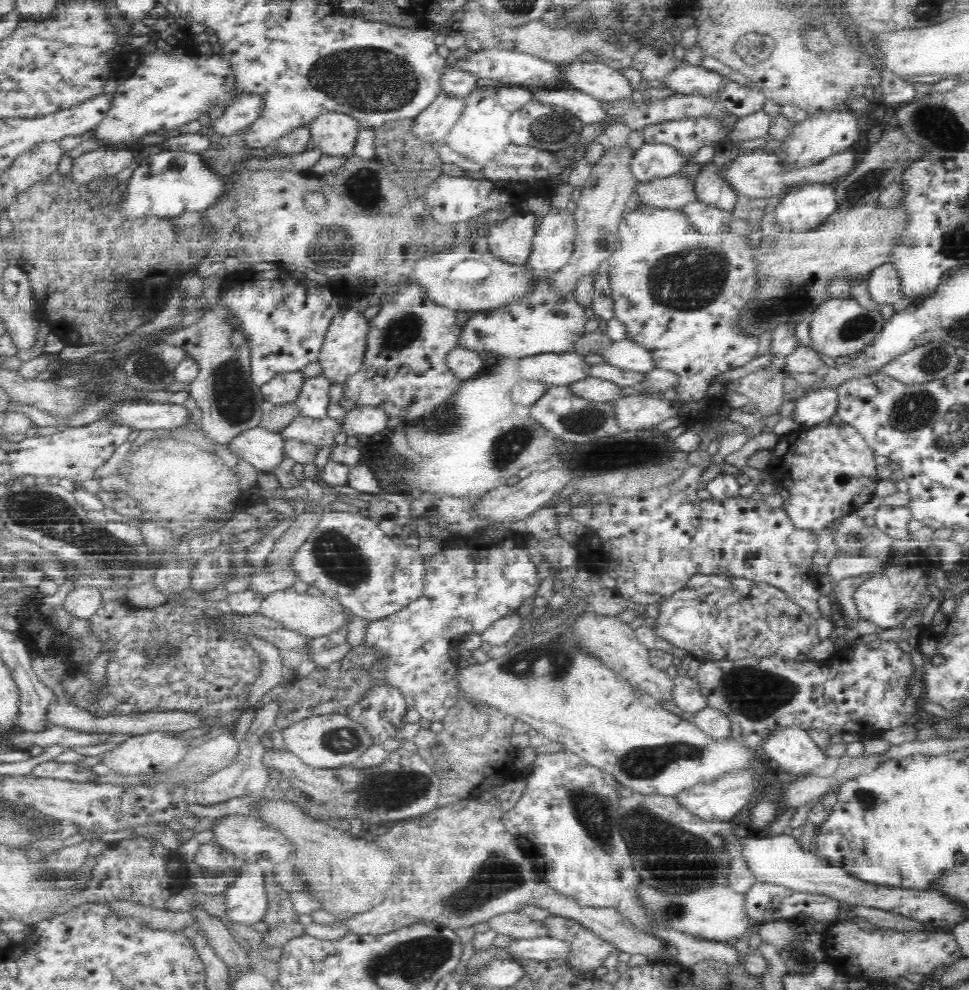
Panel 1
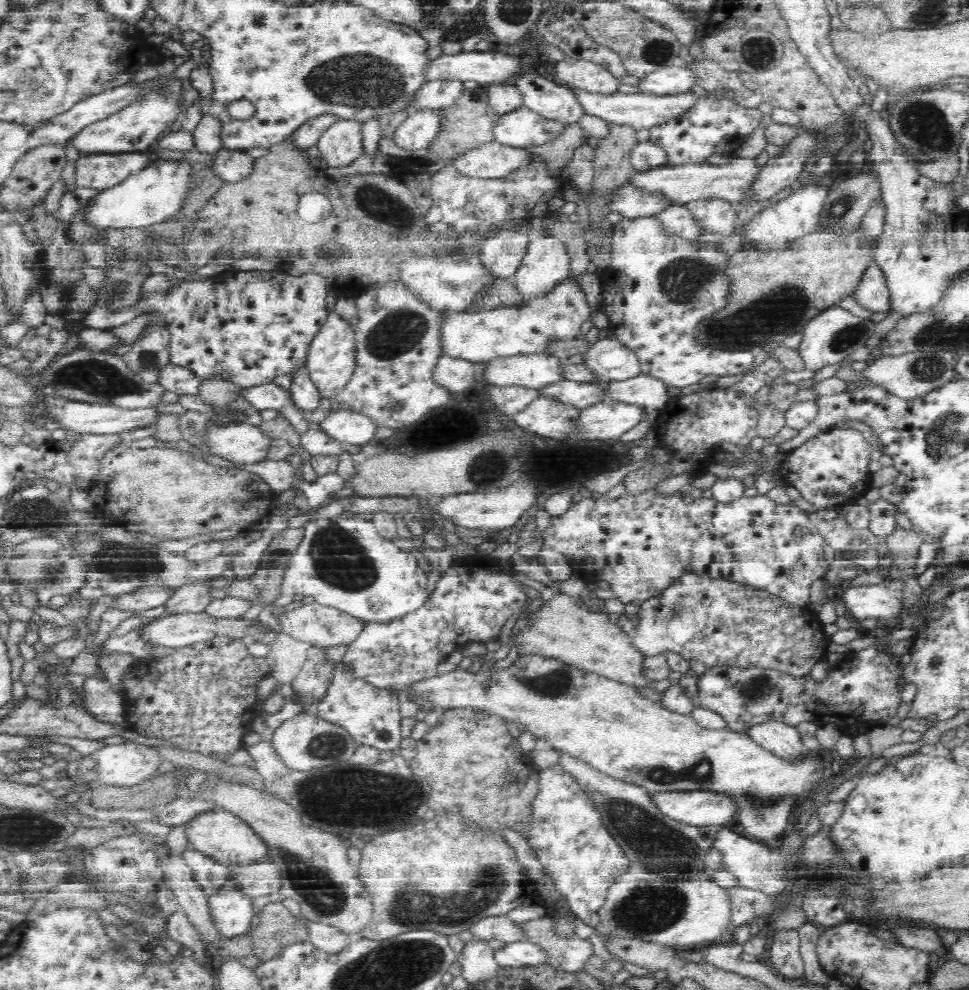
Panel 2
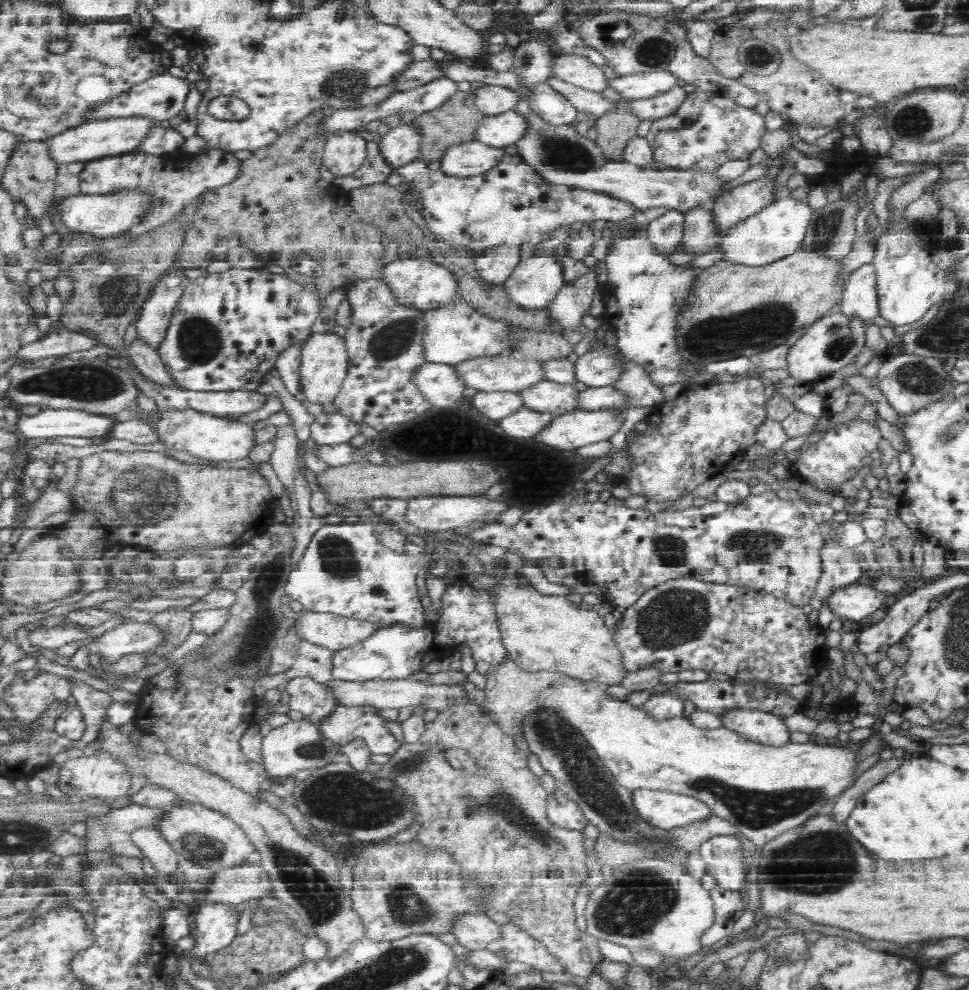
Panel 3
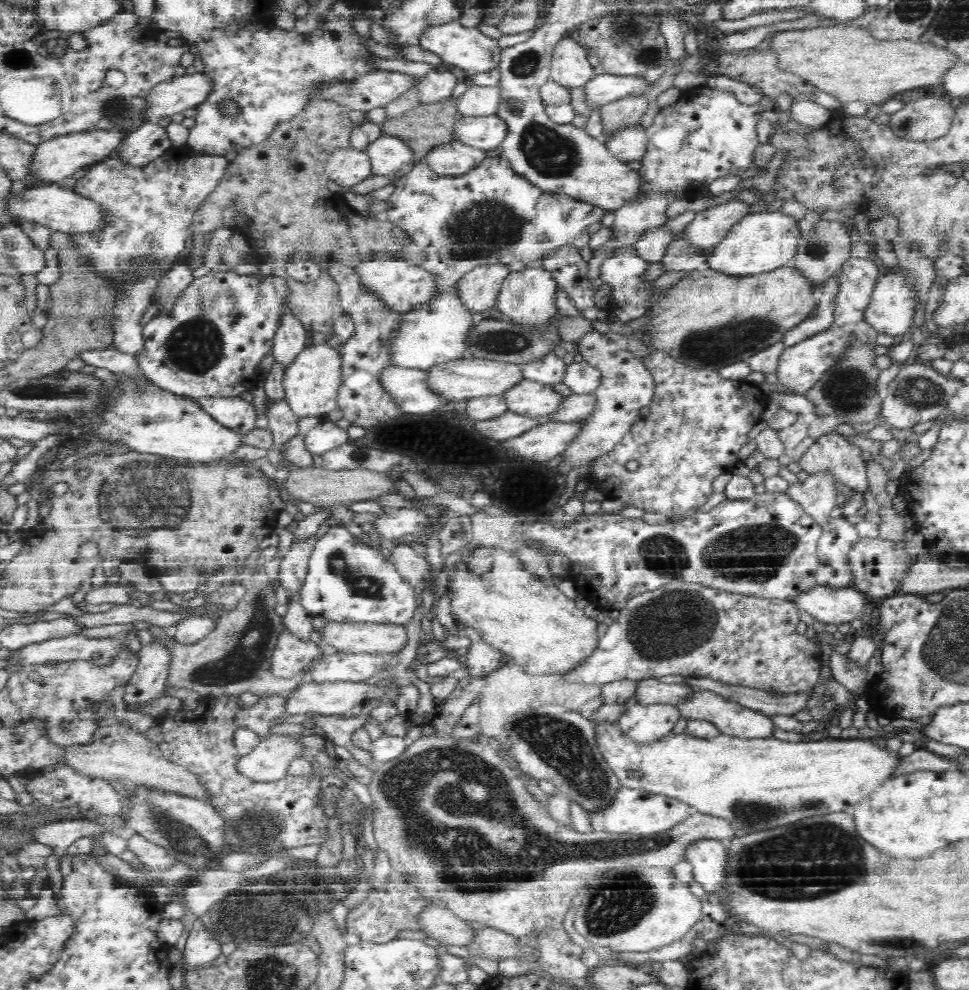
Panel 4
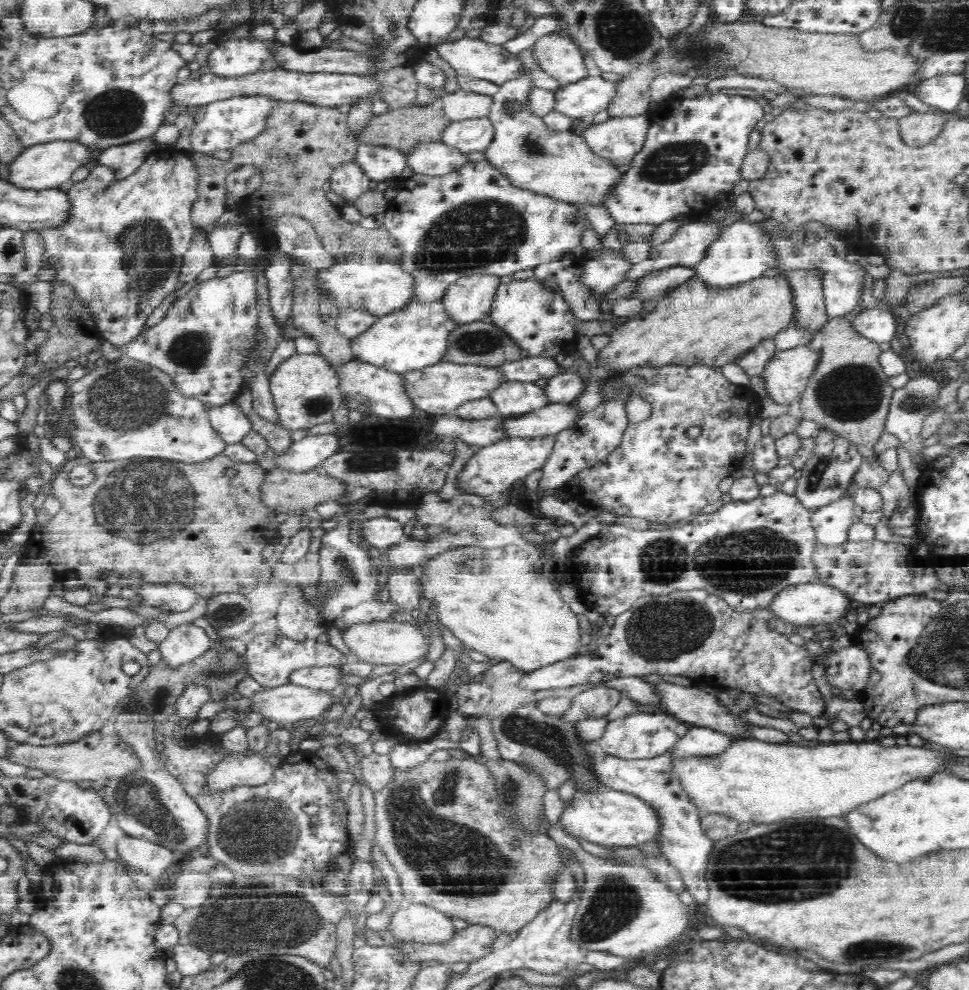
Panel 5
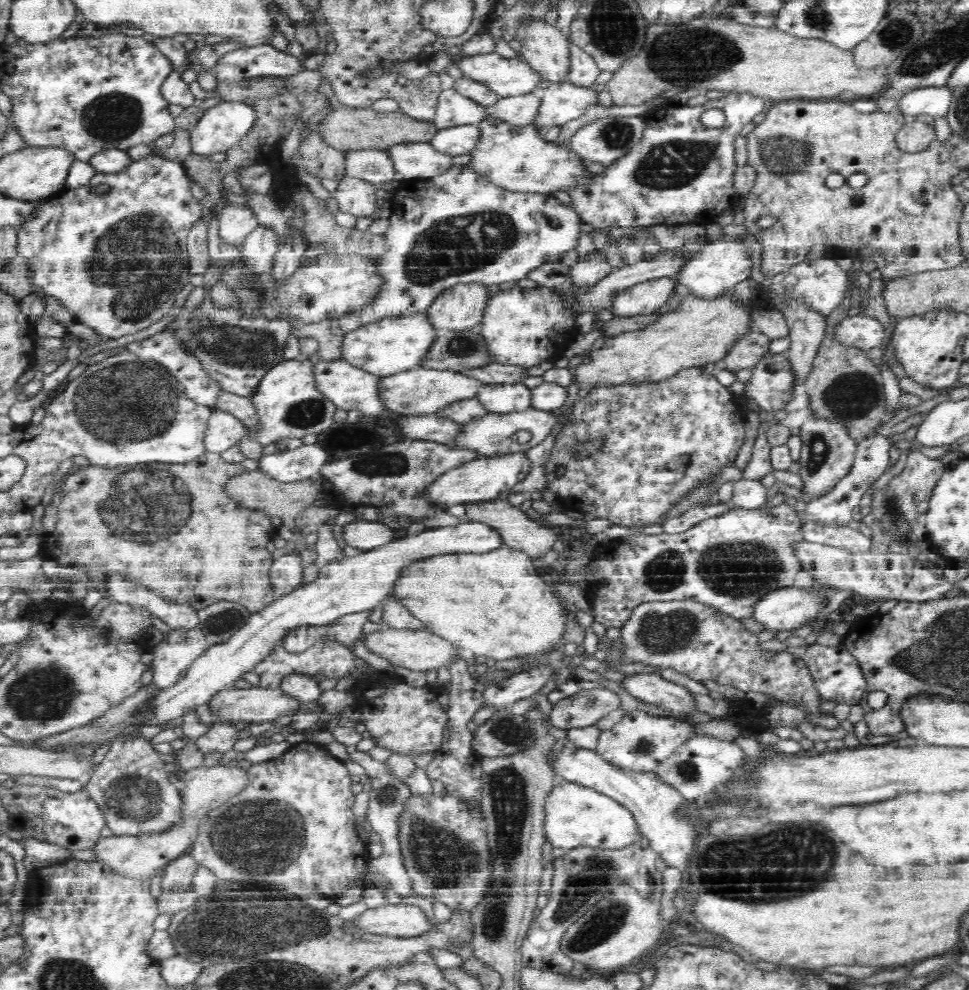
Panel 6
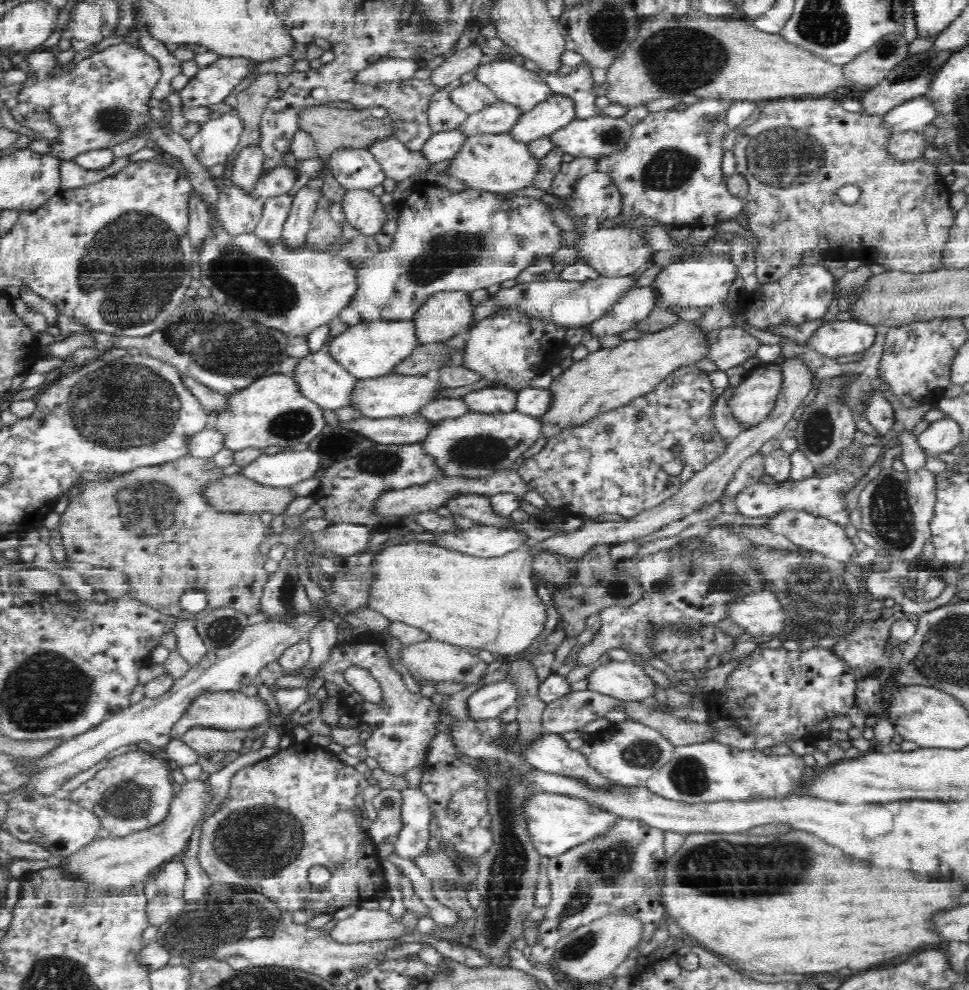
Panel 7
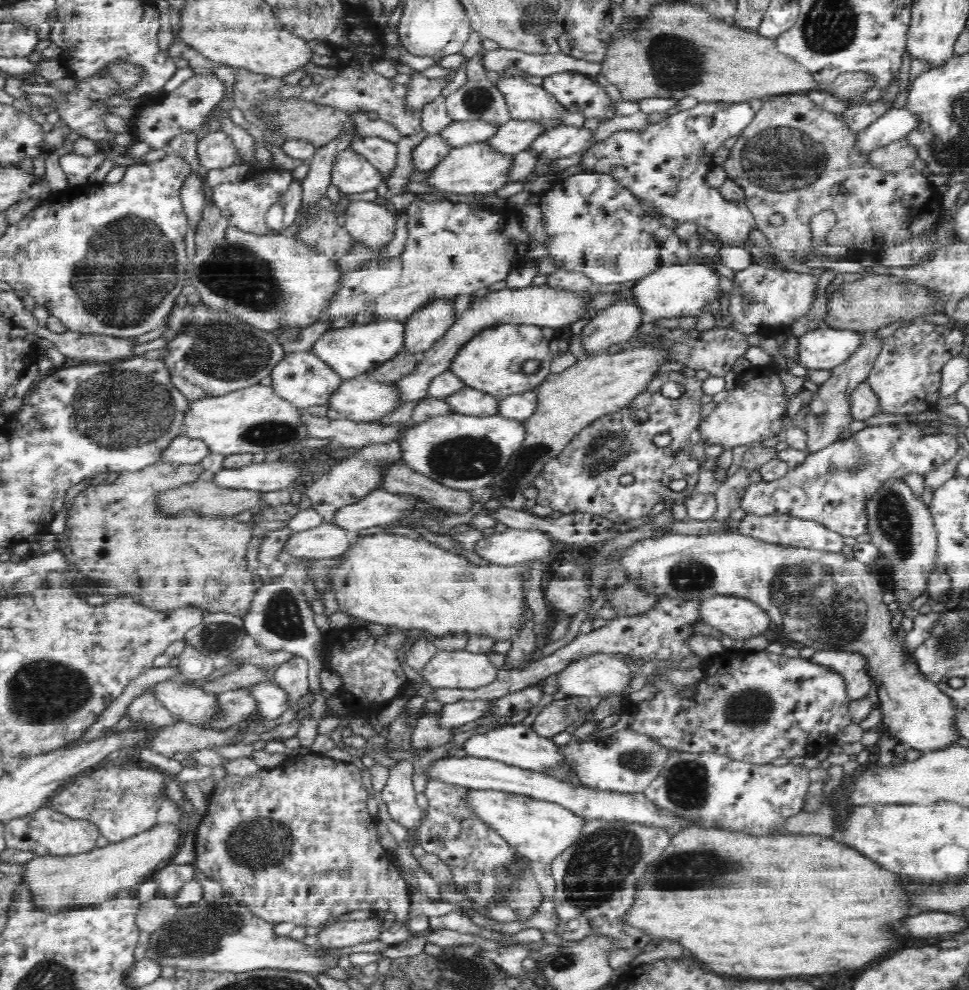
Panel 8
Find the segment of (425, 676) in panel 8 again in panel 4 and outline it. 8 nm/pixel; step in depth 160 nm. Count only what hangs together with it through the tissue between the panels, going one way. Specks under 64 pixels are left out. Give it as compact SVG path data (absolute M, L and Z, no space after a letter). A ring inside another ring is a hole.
M328 620L320 630L320 636L323 644L330 644L337 652L397 651L407 643L406 631L390 623Z

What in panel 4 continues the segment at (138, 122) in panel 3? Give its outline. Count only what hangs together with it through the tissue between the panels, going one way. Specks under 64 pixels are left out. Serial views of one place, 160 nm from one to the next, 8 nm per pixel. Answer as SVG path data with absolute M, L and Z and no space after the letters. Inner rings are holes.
M138 127L92 128L86 131L68 132L68 134L55 136L37 145L31 170L37 174L37 178L49 180L50 183L54 183L64 176L72 176L78 169L86 169L97 161L115 156L125 138Z

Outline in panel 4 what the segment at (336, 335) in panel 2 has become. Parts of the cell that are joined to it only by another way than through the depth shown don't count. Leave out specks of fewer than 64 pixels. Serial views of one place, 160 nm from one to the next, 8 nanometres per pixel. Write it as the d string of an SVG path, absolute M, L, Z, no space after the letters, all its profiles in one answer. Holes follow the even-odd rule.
M318 342L306 346L290 370L286 370L283 379L285 400L289 402L290 408L300 417L320 415L323 419L331 410L336 410L337 394L343 381L341 367L341 352L334 344Z

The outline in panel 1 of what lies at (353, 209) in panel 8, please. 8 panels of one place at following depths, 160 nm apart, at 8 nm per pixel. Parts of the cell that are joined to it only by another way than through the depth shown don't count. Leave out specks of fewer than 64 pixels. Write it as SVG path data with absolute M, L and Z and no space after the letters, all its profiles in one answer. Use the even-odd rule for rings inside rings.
M322 110L308 123L317 153L338 154L353 150L359 124L353 116L337 110Z

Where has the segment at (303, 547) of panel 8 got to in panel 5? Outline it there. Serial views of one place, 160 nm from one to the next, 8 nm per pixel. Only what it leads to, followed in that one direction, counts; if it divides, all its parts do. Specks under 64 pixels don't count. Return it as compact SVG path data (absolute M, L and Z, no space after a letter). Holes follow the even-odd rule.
M380 516L367 519L361 523L361 530L371 546L381 552L400 544L405 539L404 524L396 517Z

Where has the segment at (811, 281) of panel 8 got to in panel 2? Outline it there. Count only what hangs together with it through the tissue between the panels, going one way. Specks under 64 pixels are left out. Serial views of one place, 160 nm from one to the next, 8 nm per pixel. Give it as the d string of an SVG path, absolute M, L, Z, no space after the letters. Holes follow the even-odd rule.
M875 262L866 269L860 286L853 294L862 307L873 313L888 313L893 308L886 275Z

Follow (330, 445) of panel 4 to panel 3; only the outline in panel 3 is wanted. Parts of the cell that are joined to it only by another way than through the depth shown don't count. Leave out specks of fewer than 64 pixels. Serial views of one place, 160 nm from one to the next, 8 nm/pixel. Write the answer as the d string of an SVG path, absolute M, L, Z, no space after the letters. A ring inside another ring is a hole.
M338 411L319 414L311 427L311 438L324 445L348 443L359 434L362 434L360 422Z

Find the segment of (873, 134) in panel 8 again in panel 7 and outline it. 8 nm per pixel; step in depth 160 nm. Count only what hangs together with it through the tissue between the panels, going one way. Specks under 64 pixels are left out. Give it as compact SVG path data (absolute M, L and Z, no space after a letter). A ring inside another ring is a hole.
M925 95L904 101L884 115L886 124L894 131L923 128L938 116L939 110L935 102Z

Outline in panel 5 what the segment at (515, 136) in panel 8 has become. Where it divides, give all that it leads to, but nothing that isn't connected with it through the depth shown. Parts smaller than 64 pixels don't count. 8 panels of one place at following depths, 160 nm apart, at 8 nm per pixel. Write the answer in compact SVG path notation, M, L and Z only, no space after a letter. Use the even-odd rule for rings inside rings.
M600 75L588 76L565 86L560 86L555 109L566 116L590 118L606 110L618 94L619 83Z

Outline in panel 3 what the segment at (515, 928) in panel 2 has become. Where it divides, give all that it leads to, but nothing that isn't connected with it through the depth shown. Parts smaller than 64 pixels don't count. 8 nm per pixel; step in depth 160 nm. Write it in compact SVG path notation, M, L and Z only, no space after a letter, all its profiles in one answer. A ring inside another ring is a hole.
M492 913L466 914L452 927L458 942L470 950L487 948L490 942L503 937L502 924L492 920Z

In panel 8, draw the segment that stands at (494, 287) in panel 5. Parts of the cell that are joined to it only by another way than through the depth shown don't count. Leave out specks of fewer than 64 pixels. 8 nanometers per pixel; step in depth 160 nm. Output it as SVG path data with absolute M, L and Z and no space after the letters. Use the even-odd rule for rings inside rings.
M438 298L431 304L414 312L406 324L406 344L408 353L428 351L433 348L458 322L455 300Z

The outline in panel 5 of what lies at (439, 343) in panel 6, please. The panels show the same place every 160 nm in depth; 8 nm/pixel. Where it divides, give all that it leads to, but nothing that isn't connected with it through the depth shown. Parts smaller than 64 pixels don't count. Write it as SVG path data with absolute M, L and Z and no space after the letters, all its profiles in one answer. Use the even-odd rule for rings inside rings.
M489 319L464 323L454 330L450 336L450 344L444 361L453 361L459 364L476 364L490 367L502 367L512 362L527 358L526 351L512 335L508 335L500 326L494 325Z

